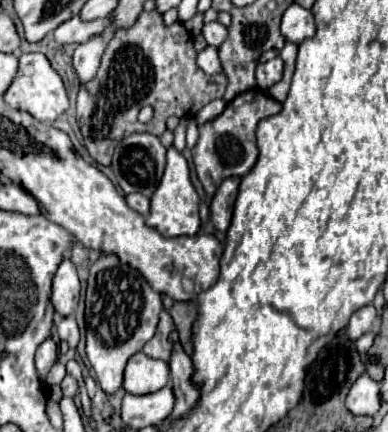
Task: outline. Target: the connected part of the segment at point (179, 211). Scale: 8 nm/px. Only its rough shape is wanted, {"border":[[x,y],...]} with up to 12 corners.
{"border":[[168,150],[146,226],[194,236],[200,198],[186,158]]}

